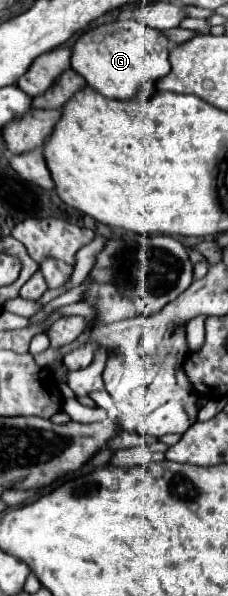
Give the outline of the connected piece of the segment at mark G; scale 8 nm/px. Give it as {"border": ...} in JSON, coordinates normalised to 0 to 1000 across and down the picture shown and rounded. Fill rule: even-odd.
{"border":[[[509,34],[360,57],[316,77],[307,111],[447,161],[509,168],[588,164],[649,138],[684,138],[746,121],[737,64],[614,34]]]}

